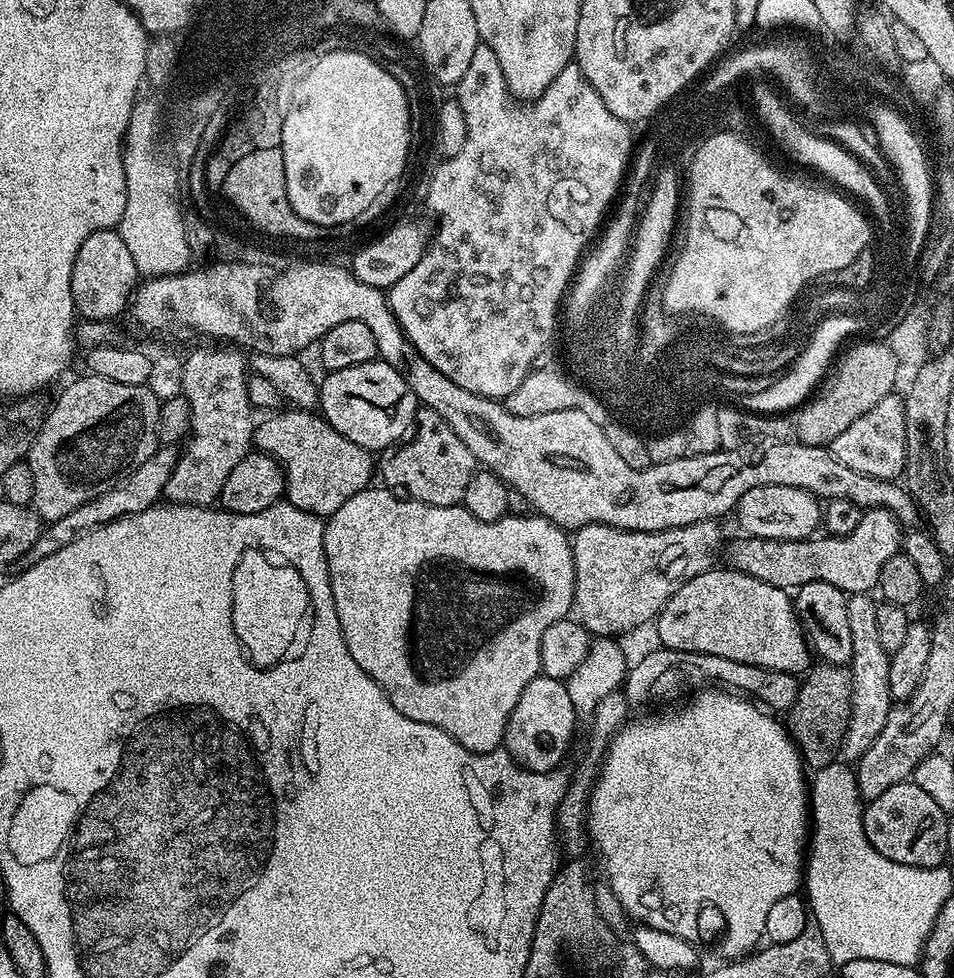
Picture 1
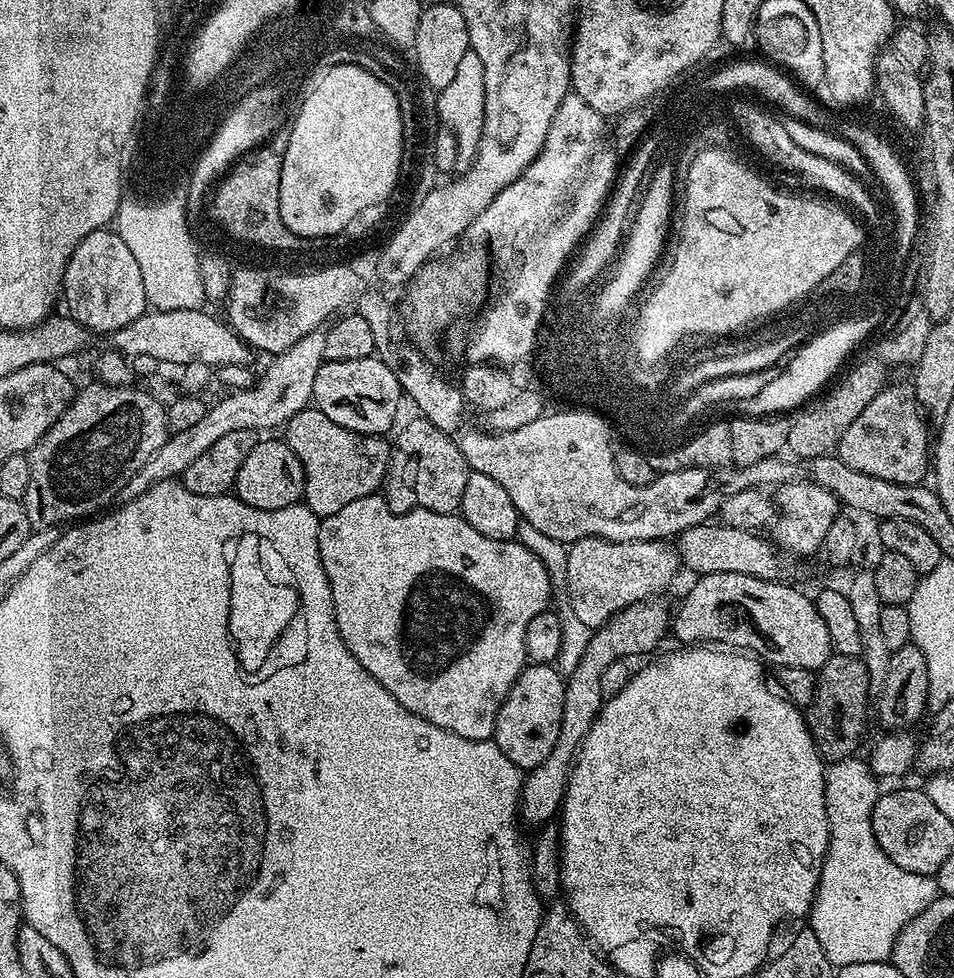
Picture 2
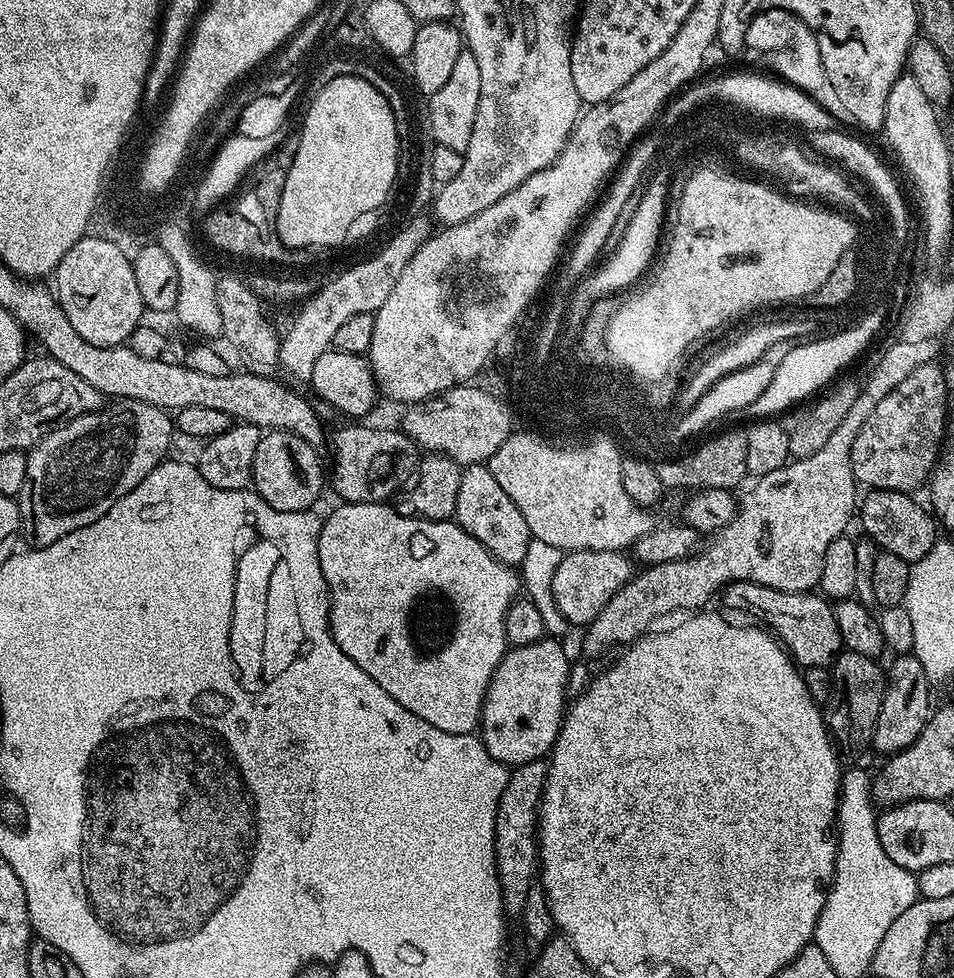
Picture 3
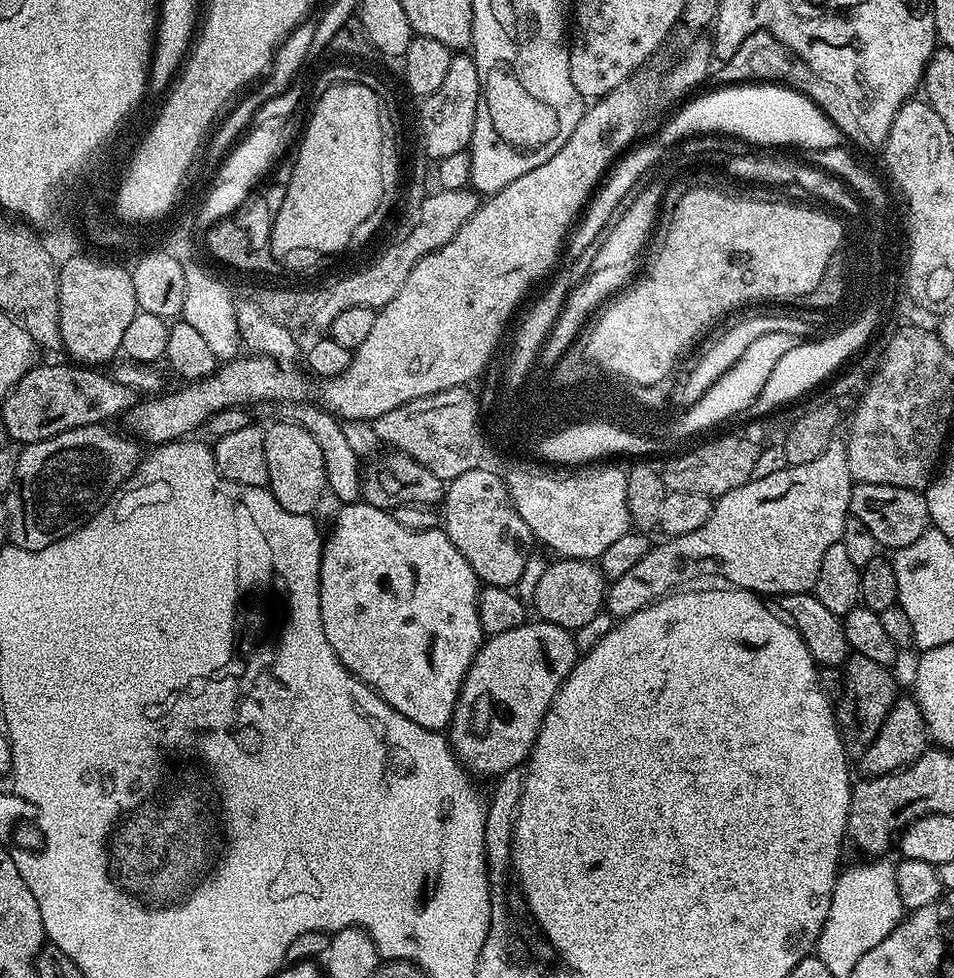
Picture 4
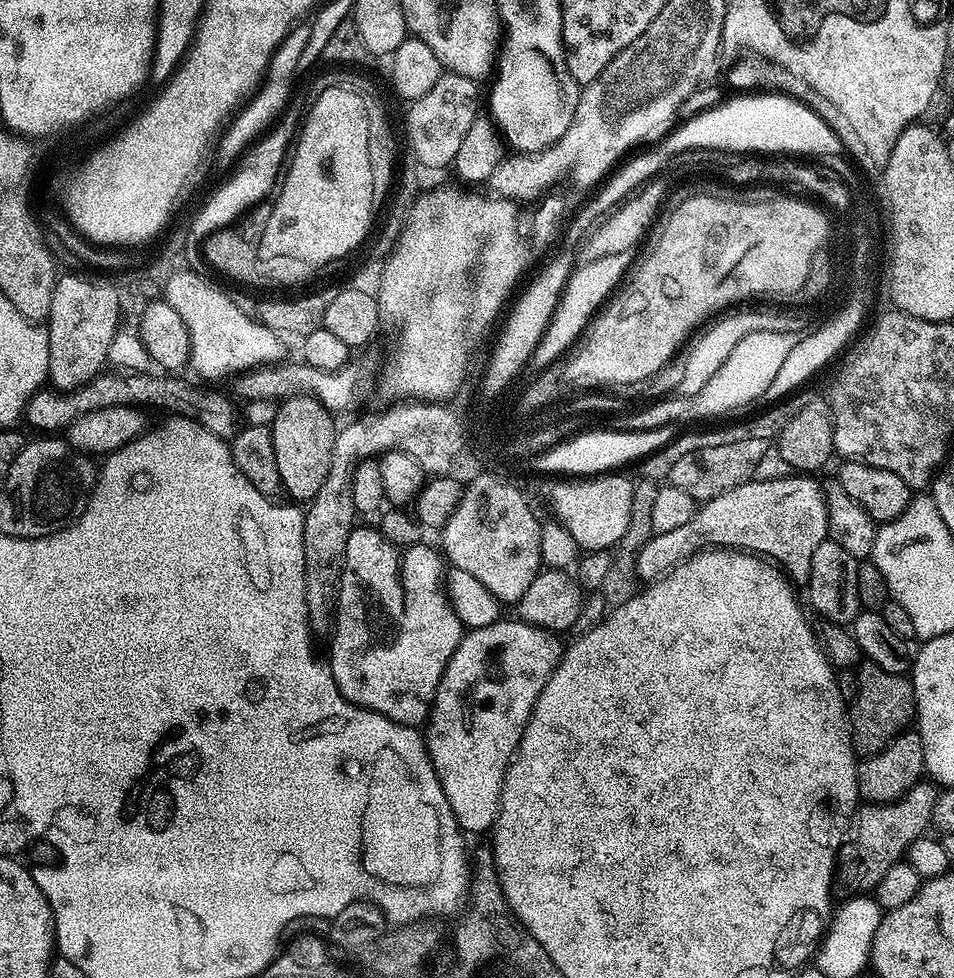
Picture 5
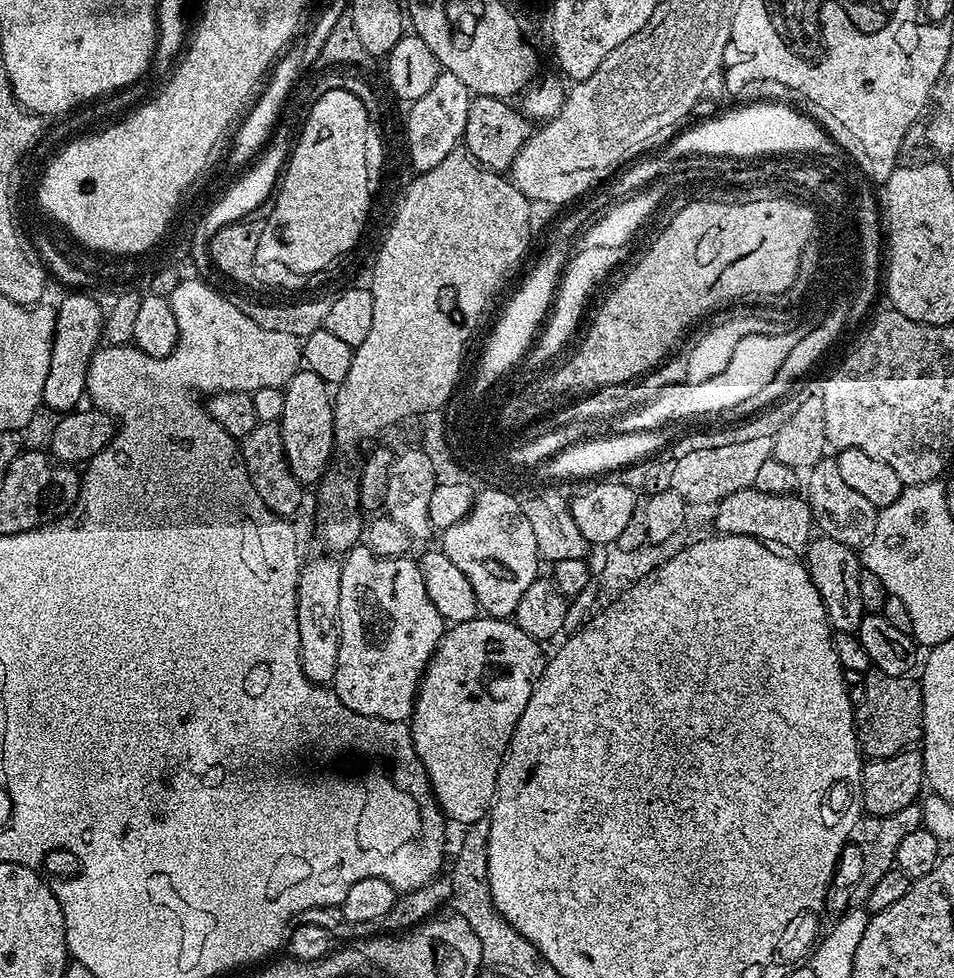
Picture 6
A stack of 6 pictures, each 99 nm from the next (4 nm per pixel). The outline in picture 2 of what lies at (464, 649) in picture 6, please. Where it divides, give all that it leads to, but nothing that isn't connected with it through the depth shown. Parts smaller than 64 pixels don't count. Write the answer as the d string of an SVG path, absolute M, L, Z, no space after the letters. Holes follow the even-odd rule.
M529 663L502 702L494 739L502 754L506 754L506 758L510 758L510 762L514 762L521 770L538 766L538 762L542 762L542 758L554 750L562 722L565 683L565 677L552 664Z

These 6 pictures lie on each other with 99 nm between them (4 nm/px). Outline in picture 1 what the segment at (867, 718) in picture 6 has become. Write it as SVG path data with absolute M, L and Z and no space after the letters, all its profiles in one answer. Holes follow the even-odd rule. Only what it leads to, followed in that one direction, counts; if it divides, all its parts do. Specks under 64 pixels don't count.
M823 662L817 665L817 668L809 667L803 673L798 694L786 713L788 734L796 743L801 760L812 770L831 764L837 759L852 709L852 677L849 669Z

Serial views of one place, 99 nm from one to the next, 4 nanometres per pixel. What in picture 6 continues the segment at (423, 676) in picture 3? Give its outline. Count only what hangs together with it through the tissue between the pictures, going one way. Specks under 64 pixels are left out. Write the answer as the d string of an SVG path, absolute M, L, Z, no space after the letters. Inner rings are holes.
M367 546L348 549L340 566L340 593L338 594L340 645L334 691L340 701L360 716L375 720L389 720L395 724L407 721L416 705L416 689L428 669L432 655L446 631L446 621L438 614L438 606L430 602L420 565L408 556L382 558Z

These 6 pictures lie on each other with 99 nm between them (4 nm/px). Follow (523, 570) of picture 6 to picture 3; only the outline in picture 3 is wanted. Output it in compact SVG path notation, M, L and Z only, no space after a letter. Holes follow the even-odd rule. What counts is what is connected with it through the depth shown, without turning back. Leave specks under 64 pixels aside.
M487 463L470 464L461 471L454 520L462 530L466 530L466 534L478 538L478 542L482 542L482 546L486 546L486 550L490 550L490 554L494 554L501 564L519 566L522 558L526 558L526 546L530 546L533 540L526 518L522 518L518 506L510 502L510 494L498 486Z

